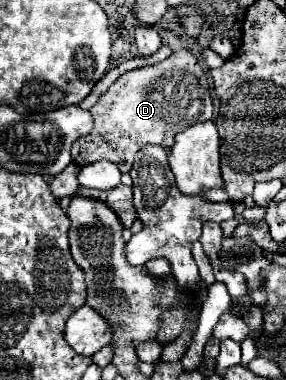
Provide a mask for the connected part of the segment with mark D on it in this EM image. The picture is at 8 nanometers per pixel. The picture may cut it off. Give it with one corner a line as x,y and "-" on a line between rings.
188,49
174,51
168,59
122,73
90,109
94,129
72,143
72,161
78,165
110,159
122,173
128,173
136,151
148,143
170,149
174,135
196,123
212,119
212,97
208,75
196,55

